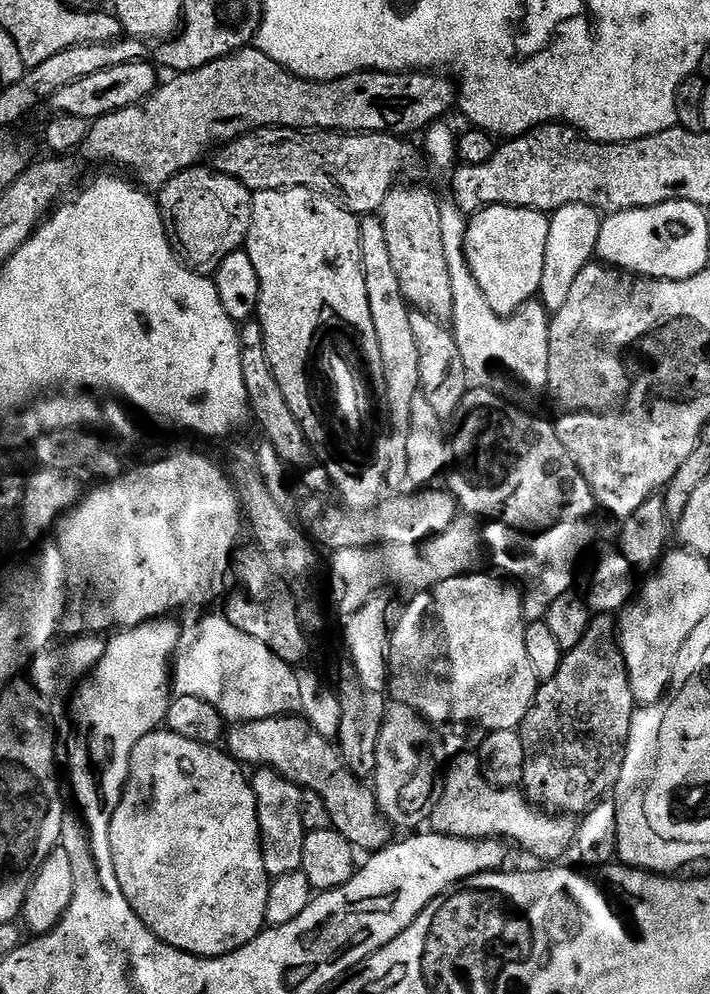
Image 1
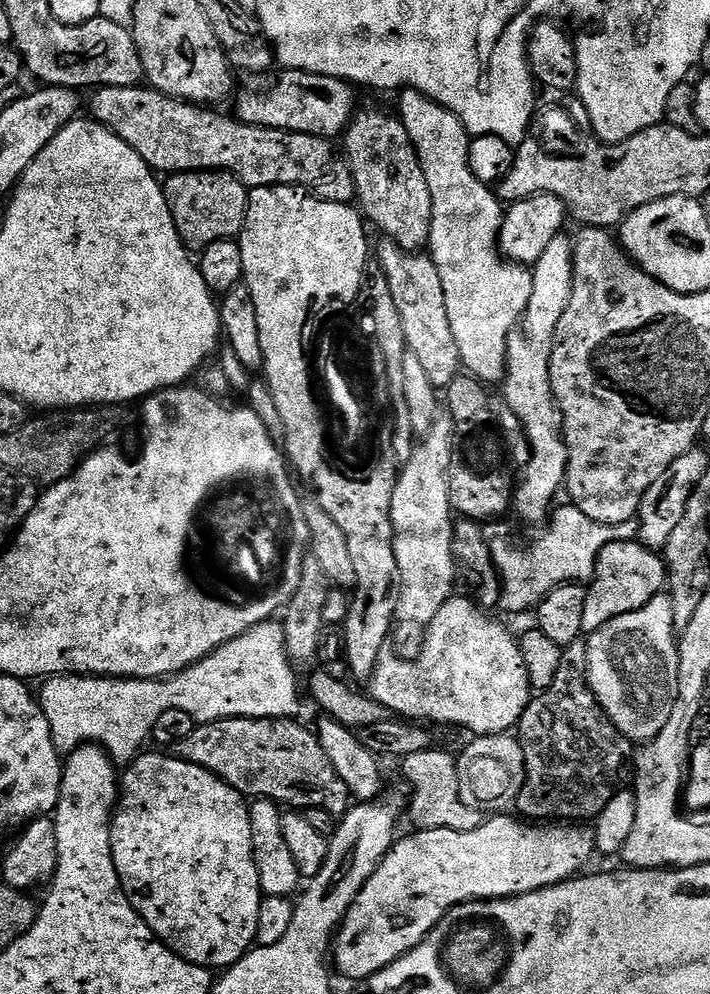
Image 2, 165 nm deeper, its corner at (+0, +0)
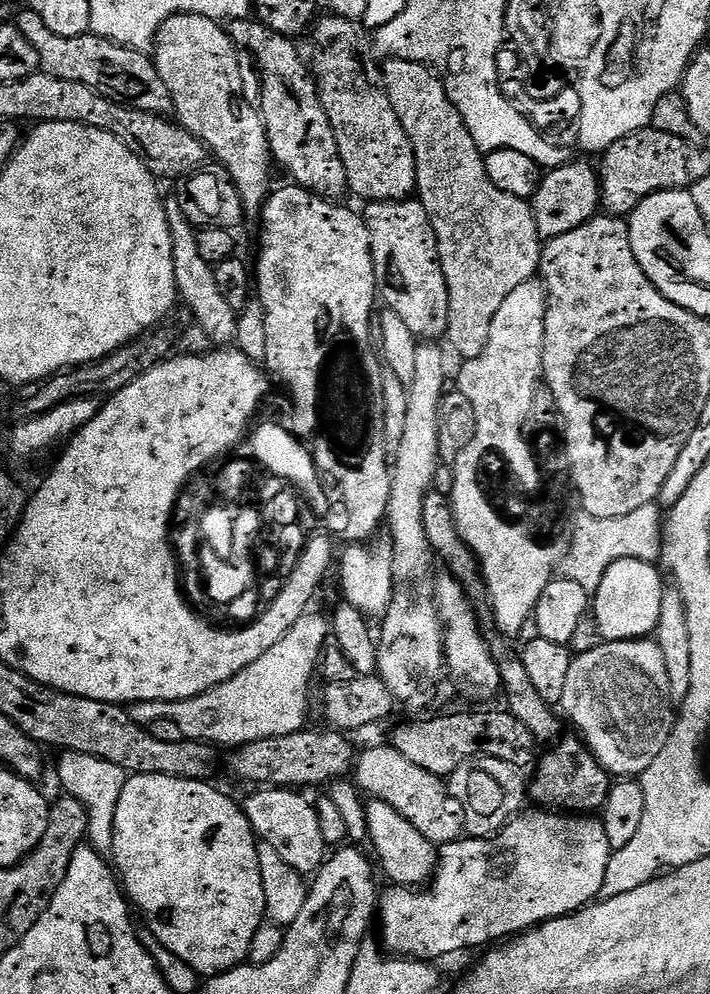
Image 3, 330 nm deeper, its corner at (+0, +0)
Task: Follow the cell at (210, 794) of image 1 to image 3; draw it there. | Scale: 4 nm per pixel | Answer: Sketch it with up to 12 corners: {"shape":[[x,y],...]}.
{"shape":[[129,775],[110,856],[201,978],[266,920],[258,837],[212,782]]}

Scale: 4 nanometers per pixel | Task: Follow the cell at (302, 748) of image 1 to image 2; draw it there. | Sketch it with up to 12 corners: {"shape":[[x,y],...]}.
{"shape":[[296,718],[197,724],[175,755],[245,798],[337,818],[350,793]]}

